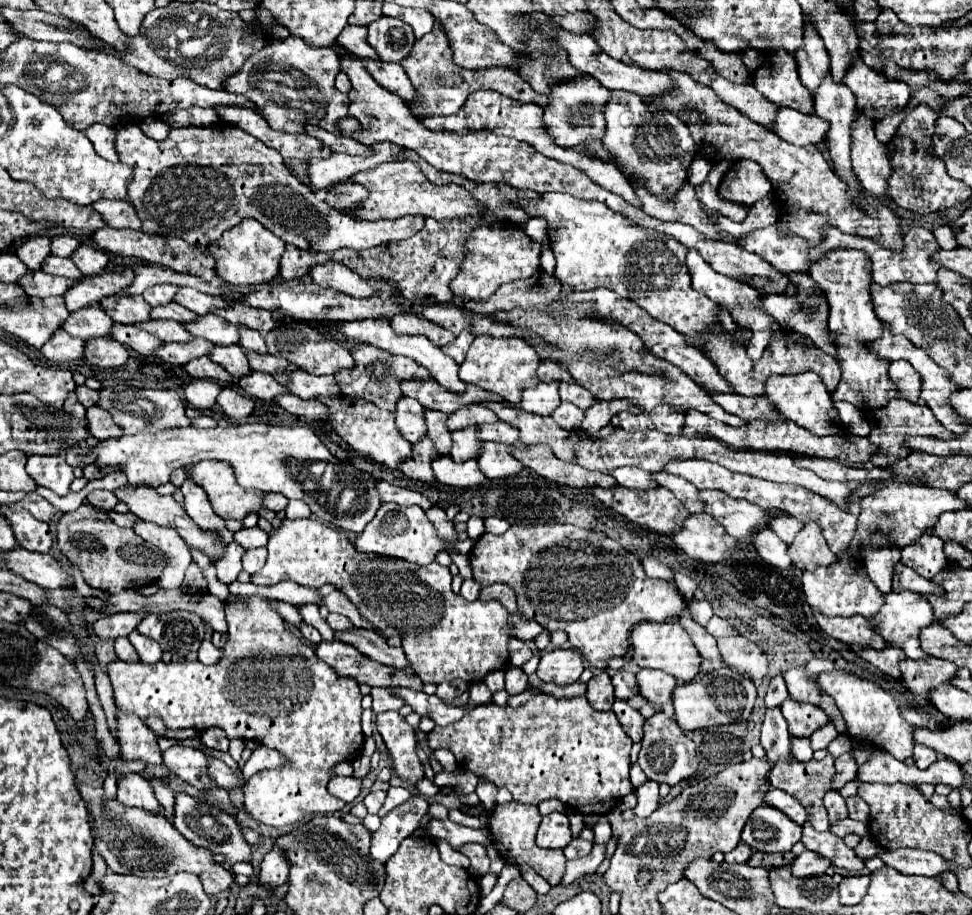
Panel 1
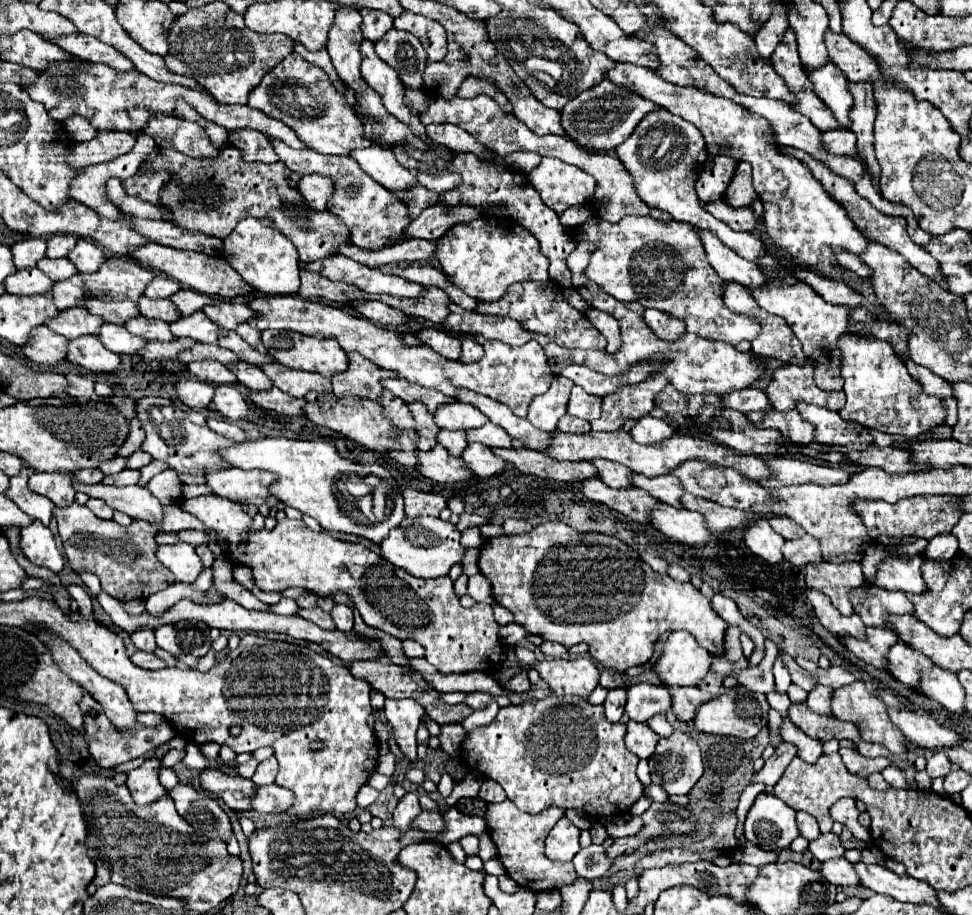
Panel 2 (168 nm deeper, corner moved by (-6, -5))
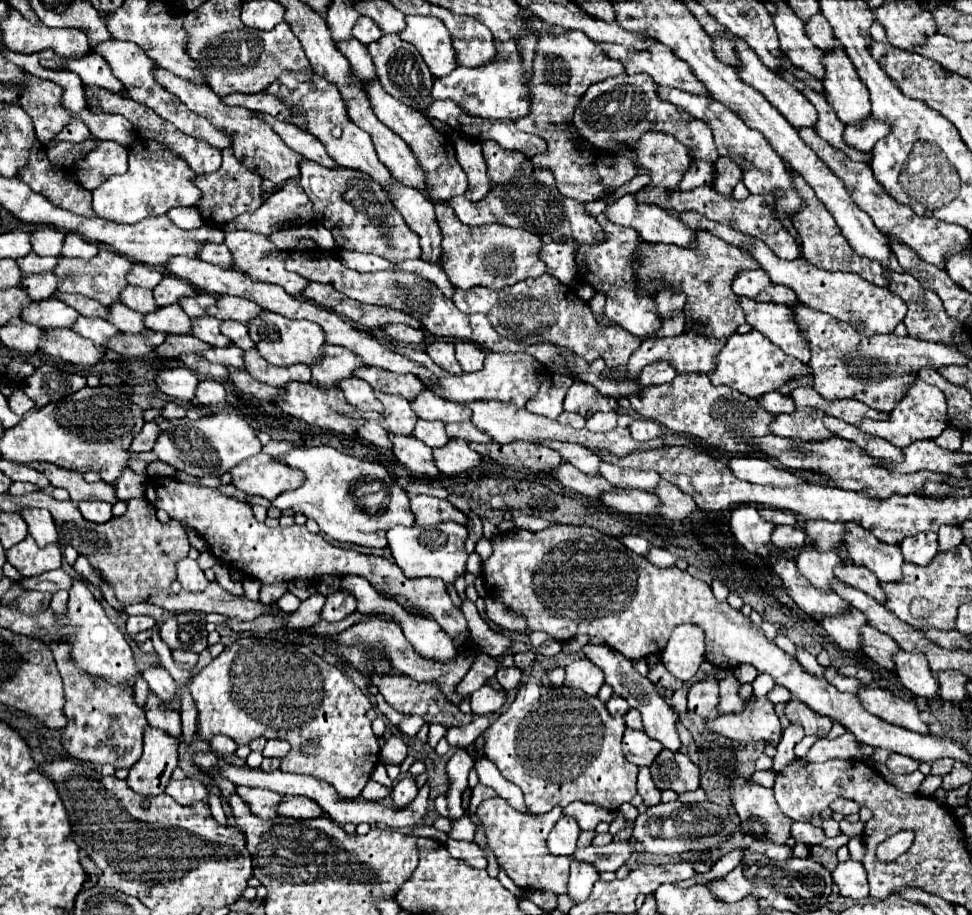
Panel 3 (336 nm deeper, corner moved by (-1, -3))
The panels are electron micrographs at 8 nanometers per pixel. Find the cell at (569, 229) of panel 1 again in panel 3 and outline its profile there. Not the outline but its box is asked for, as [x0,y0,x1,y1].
[638,231,760,339]

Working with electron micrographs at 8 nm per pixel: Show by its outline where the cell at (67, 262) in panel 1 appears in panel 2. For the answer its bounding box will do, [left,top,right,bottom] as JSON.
[37,257,77,281]

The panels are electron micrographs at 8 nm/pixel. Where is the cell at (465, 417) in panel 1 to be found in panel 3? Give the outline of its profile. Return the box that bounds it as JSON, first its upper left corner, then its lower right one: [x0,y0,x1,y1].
[410,389,470,423]

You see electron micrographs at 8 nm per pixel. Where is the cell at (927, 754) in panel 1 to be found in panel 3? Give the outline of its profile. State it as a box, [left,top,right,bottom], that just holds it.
[932,759,954,775]

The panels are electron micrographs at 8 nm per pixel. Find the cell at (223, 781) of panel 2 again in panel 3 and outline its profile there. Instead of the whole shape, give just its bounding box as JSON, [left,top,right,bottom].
[236,787,282,819]

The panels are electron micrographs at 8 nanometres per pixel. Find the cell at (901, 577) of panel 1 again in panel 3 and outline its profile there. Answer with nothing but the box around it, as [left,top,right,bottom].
[844,523,902,581]

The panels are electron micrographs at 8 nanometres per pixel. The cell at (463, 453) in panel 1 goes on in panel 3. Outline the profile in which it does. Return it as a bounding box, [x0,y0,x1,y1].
[412,419,448,447]

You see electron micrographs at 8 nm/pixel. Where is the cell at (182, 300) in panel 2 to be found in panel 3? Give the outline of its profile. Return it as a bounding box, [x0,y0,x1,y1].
[152,275,196,307]

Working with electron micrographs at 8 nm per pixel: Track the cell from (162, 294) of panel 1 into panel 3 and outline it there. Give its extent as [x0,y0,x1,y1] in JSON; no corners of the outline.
[126,263,164,289]

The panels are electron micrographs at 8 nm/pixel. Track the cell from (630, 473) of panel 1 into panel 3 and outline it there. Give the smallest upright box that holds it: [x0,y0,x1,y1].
[538,439,600,475]

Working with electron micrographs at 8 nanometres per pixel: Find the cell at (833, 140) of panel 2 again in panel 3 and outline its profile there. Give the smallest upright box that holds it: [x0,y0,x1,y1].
[844,117,890,151]

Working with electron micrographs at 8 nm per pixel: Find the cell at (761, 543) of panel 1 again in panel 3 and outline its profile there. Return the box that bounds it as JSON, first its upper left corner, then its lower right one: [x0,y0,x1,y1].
[730,505,774,555]

